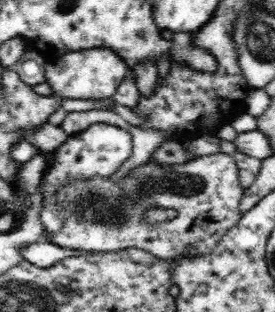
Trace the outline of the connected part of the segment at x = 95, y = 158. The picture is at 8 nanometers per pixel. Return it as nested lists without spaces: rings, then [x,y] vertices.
[[[94,123],[84,131],[69,135],[69,137],[54,150],[54,162],[46,167],[43,175],[41,195],[42,208],[38,215],[43,226],[43,232],[58,232],[64,226],[64,217],[60,217],[62,207],[56,205],[54,192],[74,181],[88,181],[88,178],[101,176],[110,178],[130,158],[132,152],[132,135],[128,130],[106,123]]]

